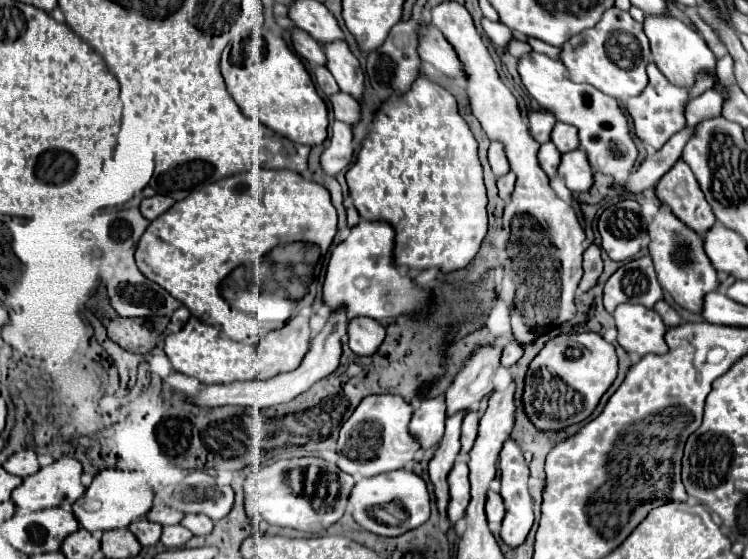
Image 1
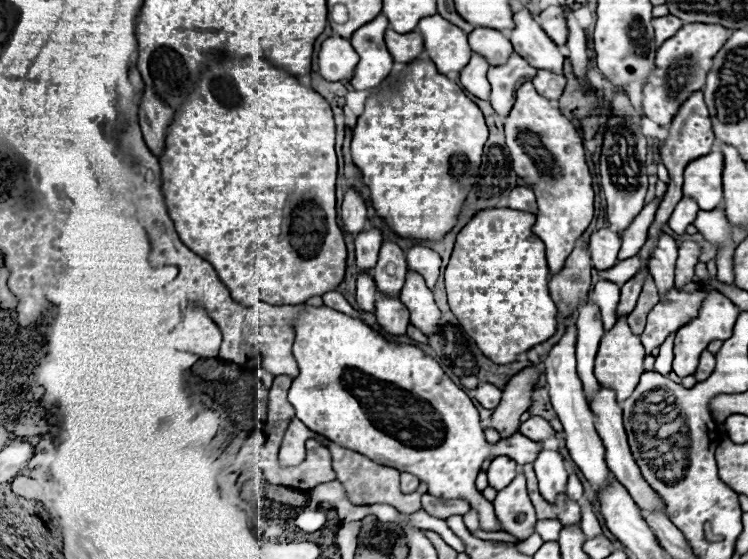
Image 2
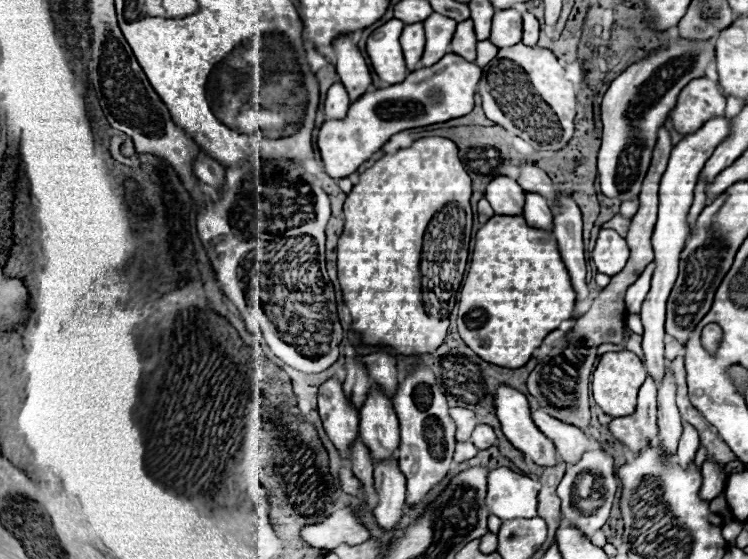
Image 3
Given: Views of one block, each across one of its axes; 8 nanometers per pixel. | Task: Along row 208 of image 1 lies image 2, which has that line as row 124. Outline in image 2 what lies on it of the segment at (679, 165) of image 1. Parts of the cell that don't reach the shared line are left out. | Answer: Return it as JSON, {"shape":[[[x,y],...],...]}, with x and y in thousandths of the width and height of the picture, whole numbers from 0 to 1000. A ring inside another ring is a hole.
{"shape":[[[933,161],[933,165],[928,165],[928,168],[909,190],[906,204],[901,208],[901,215],[898,215],[898,222],[896,222],[896,229],[893,229],[893,247],[890,247],[888,261],[882,265],[885,293],[893,301],[898,326],[893,329],[893,343],[890,343],[888,358],[882,361],[880,379],[877,379],[877,390],[874,390],[869,411],[866,411],[866,429],[864,429],[864,436],[858,440],[858,447],[853,451],[853,458],[856,458],[861,469],[866,469],[866,458],[869,458],[869,451],[872,451],[874,433],[877,433],[877,422],[893,411],[893,390],[896,390],[904,361],[912,354],[912,326],[914,326],[912,311],[914,311],[917,293],[922,293],[925,286],[930,286],[930,283],[936,283],[936,279],[949,275],[949,272],[952,272],[952,261],[955,261],[952,215],[949,215],[949,208],[947,208],[947,193],[944,193],[944,186],[941,186],[941,172],[939,172],[939,165]]]}

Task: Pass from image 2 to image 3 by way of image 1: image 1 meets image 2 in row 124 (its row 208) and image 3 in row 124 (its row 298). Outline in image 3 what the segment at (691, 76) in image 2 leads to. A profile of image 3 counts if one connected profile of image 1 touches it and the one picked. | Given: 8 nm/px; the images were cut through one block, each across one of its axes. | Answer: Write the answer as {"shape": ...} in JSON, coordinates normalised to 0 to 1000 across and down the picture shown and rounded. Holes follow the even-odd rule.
{"shape":[[[930,140],[912,157],[898,197],[898,218],[909,240],[925,240],[949,211],[968,208],[971,172],[960,157],[960,147],[947,140]]]}

